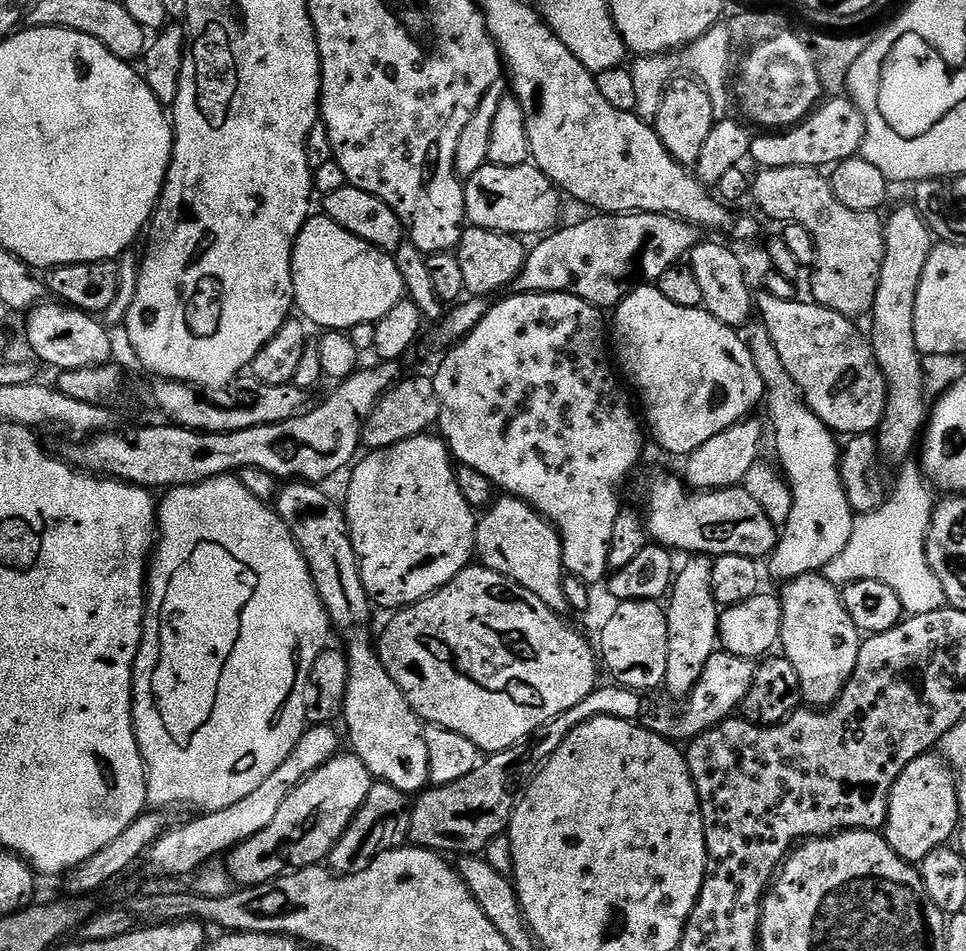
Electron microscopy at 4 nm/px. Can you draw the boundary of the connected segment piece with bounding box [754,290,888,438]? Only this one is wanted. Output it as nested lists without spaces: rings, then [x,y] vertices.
[[[767,290],[761,291],[761,296],[759,293],[754,300],[759,319],[766,326],[766,330],[770,330],[770,338],[774,338],[774,350],[778,350],[782,366],[786,366],[790,378],[794,378],[794,382],[800,387],[804,403],[810,410],[814,410],[814,414],[818,414],[818,418],[822,418],[822,422],[831,432],[844,438],[875,433],[886,410],[888,383],[878,366],[869,337],[865,333],[863,336],[852,325],[855,323],[849,317],[829,308],[821,308],[815,302],[803,304],[802,300],[774,298],[774,294]]]

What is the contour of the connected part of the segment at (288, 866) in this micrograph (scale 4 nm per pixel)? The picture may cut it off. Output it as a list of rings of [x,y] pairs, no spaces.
[[[337,754],[326,762],[326,766],[314,770],[314,774],[310,774],[310,778],[302,781],[290,798],[282,802],[278,815],[266,830],[232,849],[227,857],[229,866],[226,871],[237,885],[265,884],[289,870],[311,868],[327,861],[329,852],[358,814],[362,802],[366,802],[366,794],[370,794],[374,783],[370,770],[366,770],[356,755],[344,755]]]

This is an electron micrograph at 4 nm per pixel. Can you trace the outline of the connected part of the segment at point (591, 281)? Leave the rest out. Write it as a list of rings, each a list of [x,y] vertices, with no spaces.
[[[629,212],[627,214],[592,214],[589,220],[580,220],[577,224],[572,224],[569,228],[565,226],[557,227],[555,230],[547,233],[543,238],[535,241],[536,245],[531,245],[530,251],[524,258],[524,269],[520,271],[520,275],[514,281],[514,288],[517,293],[522,292],[565,292],[571,296],[582,298],[586,302],[590,302],[596,308],[601,310],[615,309],[620,301],[625,300],[634,289],[641,286],[655,285],[661,278],[662,274],[666,274],[666,270],[670,270],[670,266],[681,263],[691,253],[692,249],[698,243],[698,229],[695,224],[690,224],[686,220],[679,220],[677,216],[666,216],[662,212]]]

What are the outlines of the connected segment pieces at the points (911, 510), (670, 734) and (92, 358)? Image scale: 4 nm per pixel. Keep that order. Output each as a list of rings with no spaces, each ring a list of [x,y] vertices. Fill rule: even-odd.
[[[909,463],[899,472],[896,488],[894,484],[883,506],[877,512],[865,512],[853,519],[848,551],[838,554],[833,564],[827,564],[822,575],[837,586],[859,580],[882,582],[898,594],[898,602],[902,602],[908,616],[930,614],[946,604],[942,582],[938,582],[938,574],[934,574],[926,554],[934,492],[919,463]]]
[[[717,650],[710,658],[710,662],[706,662],[706,670],[702,670],[698,686],[694,686],[691,694],[679,701],[680,708],[675,708],[672,705],[675,703],[668,698],[649,702],[646,727],[664,740],[673,742],[695,740],[706,730],[717,728],[722,721],[729,719],[735,713],[732,712],[735,708],[737,711],[743,705],[746,694],[750,694],[756,669],[757,665],[751,659],[736,657],[725,650]]]
[[[41,302],[28,309],[24,320],[24,336],[32,352],[44,364],[60,372],[97,368],[113,359],[113,333],[95,315],[79,312],[59,302]],[[112,335],[112,336],[111,336]]]

